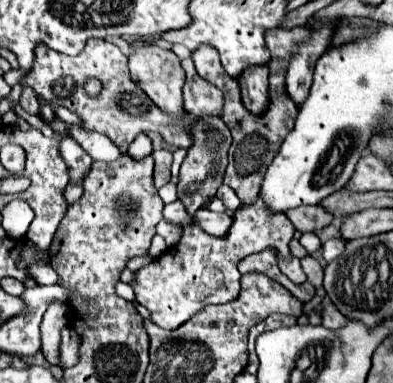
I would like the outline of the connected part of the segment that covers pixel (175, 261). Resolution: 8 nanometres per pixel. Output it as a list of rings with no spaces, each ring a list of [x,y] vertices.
[[[259,194],[253,204],[241,204],[233,214],[233,224],[225,236],[211,236],[199,226],[185,226],[181,242],[163,258],[153,258],[147,266],[135,272],[133,290],[137,302],[151,312],[151,322],[165,330],[173,330],[187,322],[193,314],[209,304],[225,304],[239,296],[239,270],[237,264],[247,254],[265,250],[267,246],[277,248],[279,268],[291,282],[303,284],[305,272],[299,258],[289,252],[289,240],[293,238],[293,226],[283,212],[267,210],[263,196]]]

